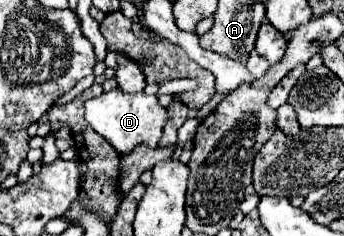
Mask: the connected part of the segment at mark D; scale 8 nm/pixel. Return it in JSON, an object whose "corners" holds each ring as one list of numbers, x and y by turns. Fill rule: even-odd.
{"corners":[[114,88,110,92,104,92,98,98,88,100,86,104,86,122,102,136,106,138,120,154,128,154,132,152,132,148,136,148,136,144,148,144,148,146,156,146,160,136,162,136,162,128,168,120,166,116,166,108,160,106,156,96,148,96,144,92,136,92,136,94,128,94,128,92,120,92,120,88]]}

